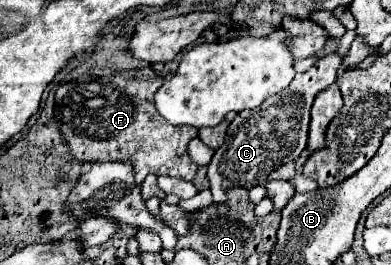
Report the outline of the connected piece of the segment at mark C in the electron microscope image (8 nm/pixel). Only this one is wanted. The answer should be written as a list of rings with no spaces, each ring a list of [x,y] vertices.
[[[329,54],[317,60],[307,72],[295,74],[293,82],[285,90],[281,90],[279,94],[273,94],[271,98],[267,98],[267,102],[263,102],[255,110],[243,110],[235,116],[235,120],[227,130],[227,138],[223,146],[215,150],[207,172],[211,180],[209,190],[213,192],[215,204],[223,204],[227,200],[225,192],[229,188],[243,186],[251,190],[253,186],[267,184],[267,178],[273,170],[301,156],[301,152],[307,146],[311,104],[321,90],[329,88],[335,82],[341,60],[343,58],[339,54]]]

